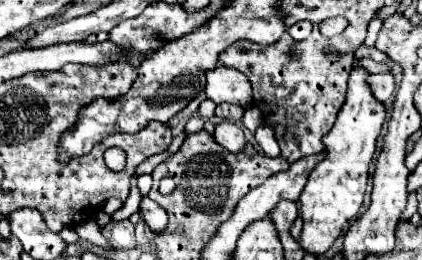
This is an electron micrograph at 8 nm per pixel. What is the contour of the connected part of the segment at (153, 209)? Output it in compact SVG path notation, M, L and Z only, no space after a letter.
M145 197L141 201L141 213L143 213L145 223L149 225L149 229L153 233L163 233L165 231L165 227L167 227L167 213L155 201Z

